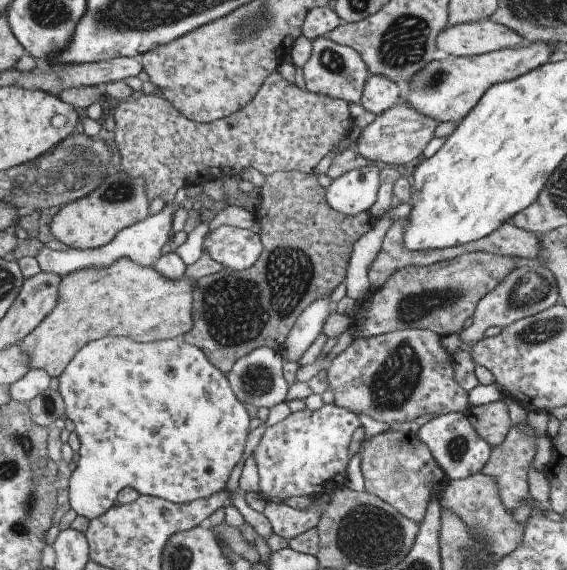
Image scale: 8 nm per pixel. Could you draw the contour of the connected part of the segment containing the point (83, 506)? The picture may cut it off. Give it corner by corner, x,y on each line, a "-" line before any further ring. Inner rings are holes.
107,336
99,338
95,342
89,342
79,350
70,362
67,362
65,368
57,379
59,380
58,392
65,406
65,419
73,423
73,431
79,440
79,458
75,464
68,466
67,462
61,460
56,468
57,487
67,488
69,496
69,506
76,515
87,519
101,516
105,510
111,506
118,506
119,502
115,500
117,492
123,488
131,488
138,495
150,495
164,499
175,504
189,504
201,498
207,498
219,490
225,490
226,482
233,467
238,463
245,445
246,437
251,432
249,421
251,418
243,407
243,402
237,400
233,394
227,378
211,366
211,362
205,358
205,354
183,340
182,336
166,339
153,340
153,342
133,342
131,338
119,338
119,336

